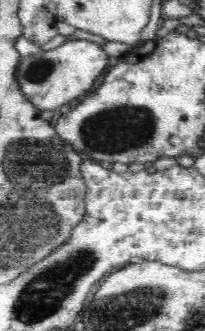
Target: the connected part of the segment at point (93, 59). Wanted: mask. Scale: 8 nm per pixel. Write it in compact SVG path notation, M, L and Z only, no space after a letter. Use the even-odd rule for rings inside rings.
M67 39L53 51L43 51L38 56L22 58L16 74L25 97L39 111L55 111L92 90L97 79L105 73L107 65L109 65L109 55L101 45L87 39Z

